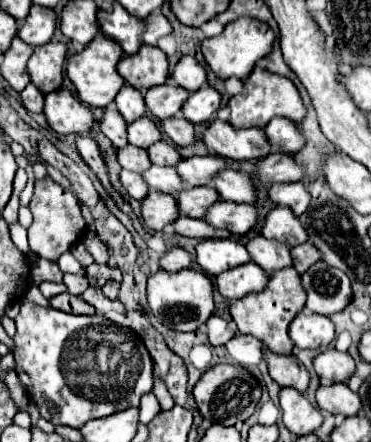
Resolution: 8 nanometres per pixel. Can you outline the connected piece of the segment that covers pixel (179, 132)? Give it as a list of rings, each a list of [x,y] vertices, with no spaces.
[[[174,116],[172,120],[162,122],[162,130],[172,138],[176,146],[194,146],[198,140],[194,124],[184,116]]]

